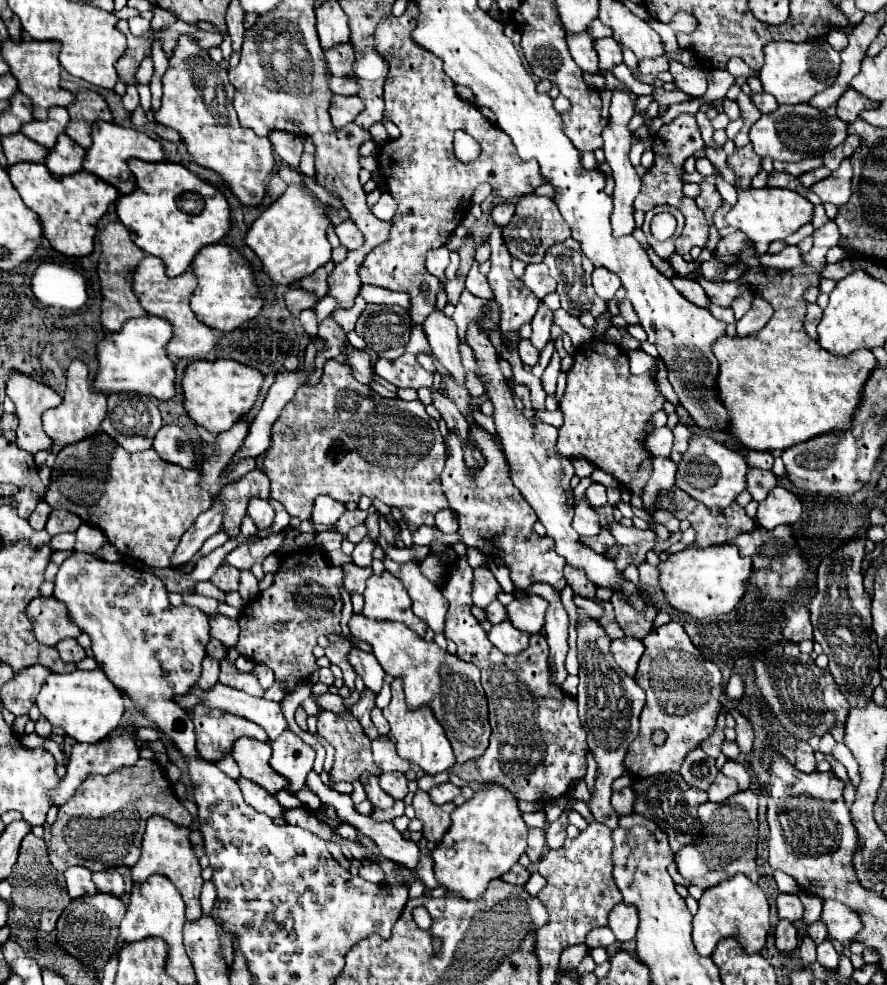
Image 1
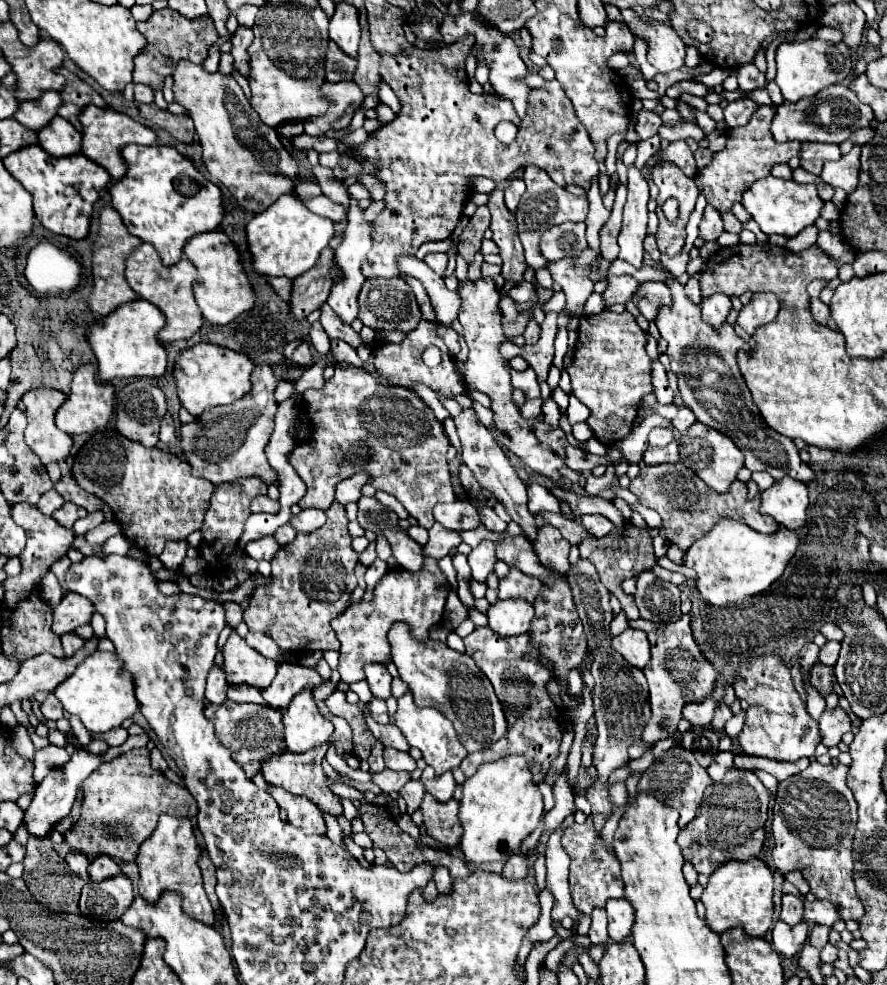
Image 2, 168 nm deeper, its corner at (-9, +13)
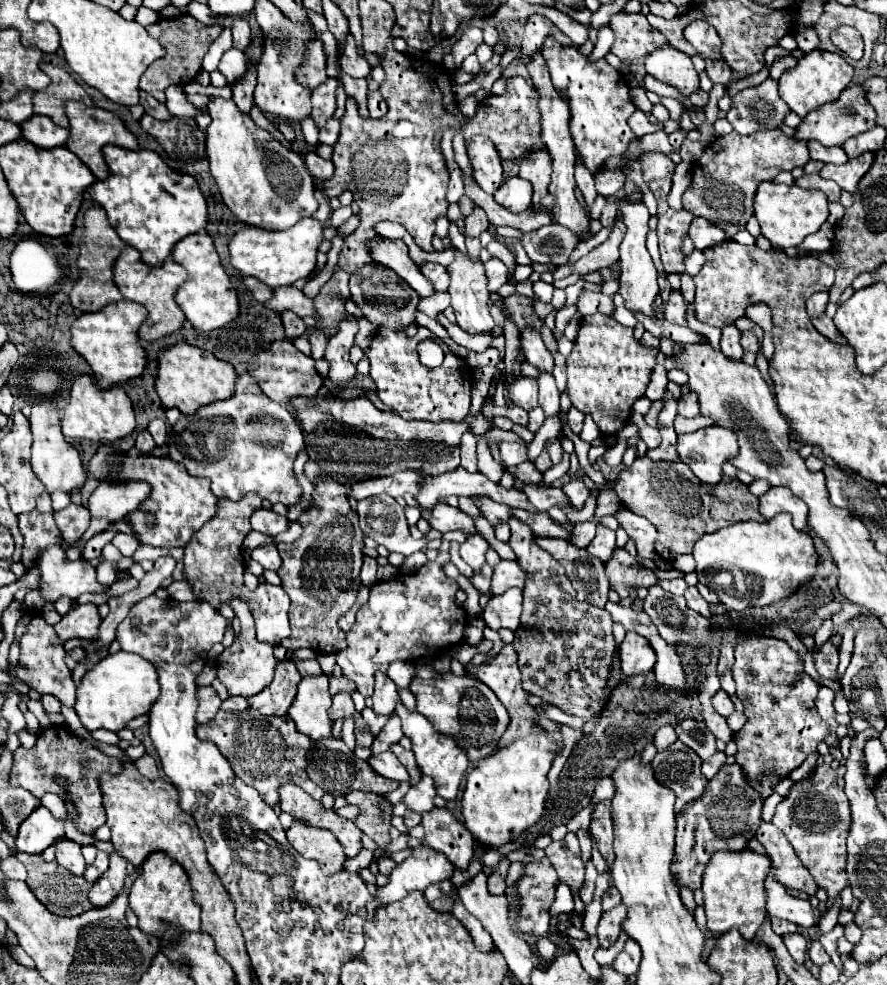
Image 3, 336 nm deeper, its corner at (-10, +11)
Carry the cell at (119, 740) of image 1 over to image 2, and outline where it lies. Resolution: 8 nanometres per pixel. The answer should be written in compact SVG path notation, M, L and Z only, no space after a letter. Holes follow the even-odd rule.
M80 749L80 751L76 751L76 753L70 757L70 761L68 761L66 765L52 769L52 771L46 775L46 779L38 785L32 803L30 803L30 807L28 807L26 813L24 813L24 821L26 821L28 831L30 831L32 835L36 835L36 837L48 835L54 823L58 823L60 819L68 817L68 813L70 813L70 809L72 809L72 805L74 805L74 801L76 801L80 783L82 783L94 769L98 769L102 763L104 763L104 755L96 755L96 753L90 753L88 749Z

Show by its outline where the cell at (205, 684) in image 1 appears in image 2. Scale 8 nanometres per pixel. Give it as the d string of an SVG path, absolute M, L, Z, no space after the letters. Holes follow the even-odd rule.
M214 665L208 673L208 681L206 681L206 699L210 703L224 703L226 701L226 691L228 691L228 681L226 681L226 673L222 667Z

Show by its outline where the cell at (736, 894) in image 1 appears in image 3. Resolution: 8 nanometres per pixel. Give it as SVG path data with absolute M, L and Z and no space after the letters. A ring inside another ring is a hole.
M743 849L739 853L715 853L707 863L707 871L703 871L701 891L705 897L705 913L707 927L715 933L727 933L737 929L743 939L753 939L759 931L761 923L767 917L765 911L765 877L771 867L767 855L759 855L751 849Z

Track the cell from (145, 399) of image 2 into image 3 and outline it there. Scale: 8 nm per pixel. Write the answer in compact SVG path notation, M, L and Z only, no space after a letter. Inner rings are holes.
M141 431L135 439L135 449L141 451L141 453L151 453L155 449L155 441L153 437L147 433L147 431Z

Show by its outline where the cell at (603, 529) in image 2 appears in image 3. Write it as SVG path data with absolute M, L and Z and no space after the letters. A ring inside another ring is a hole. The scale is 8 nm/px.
M597 525L597 535L587 545L587 551L591 551L591 555L595 555L601 561L611 559L613 551L615 551L615 531L611 531L603 525Z

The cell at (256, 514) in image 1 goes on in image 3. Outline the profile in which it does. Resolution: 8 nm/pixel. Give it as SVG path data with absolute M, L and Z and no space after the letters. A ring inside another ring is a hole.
M257 509L251 517L251 527L263 535L277 537L279 533L289 529L289 521L283 515L277 515L271 509Z

